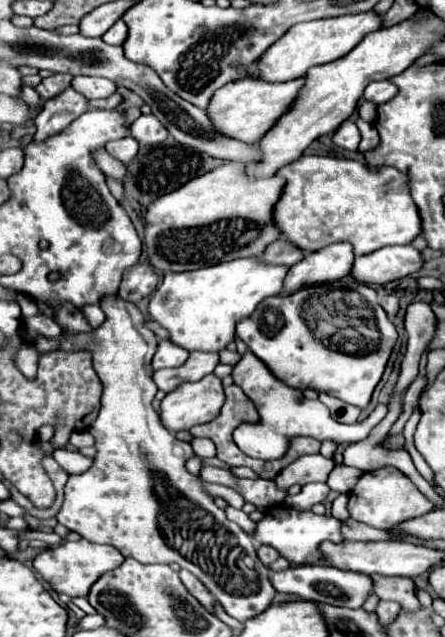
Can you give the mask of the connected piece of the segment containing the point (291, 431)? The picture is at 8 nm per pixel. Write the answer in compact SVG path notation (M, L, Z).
M246 351L242 355L242 359L234 365L232 377L234 377L234 383L250 397L250 401L254 403L254 407L256 407L256 411L260 415L260 419L256 423L242 423L242 425L236 427L234 443L248 457L262 459L262 461L280 459L288 451L290 439L292 437L300 437L300 435L314 437L318 441L332 441L336 445L362 441L362 439L368 437L370 429L388 411L387 406L384 403L380 403L370 413L370 417L366 421L360 421L360 423L354 423L354 425L342 425L342 423L338 423L338 421L334 421L330 417L330 411L318 399L306 399L300 389L288 387L284 381L274 377L272 371L258 357L254 357L250 351Z

